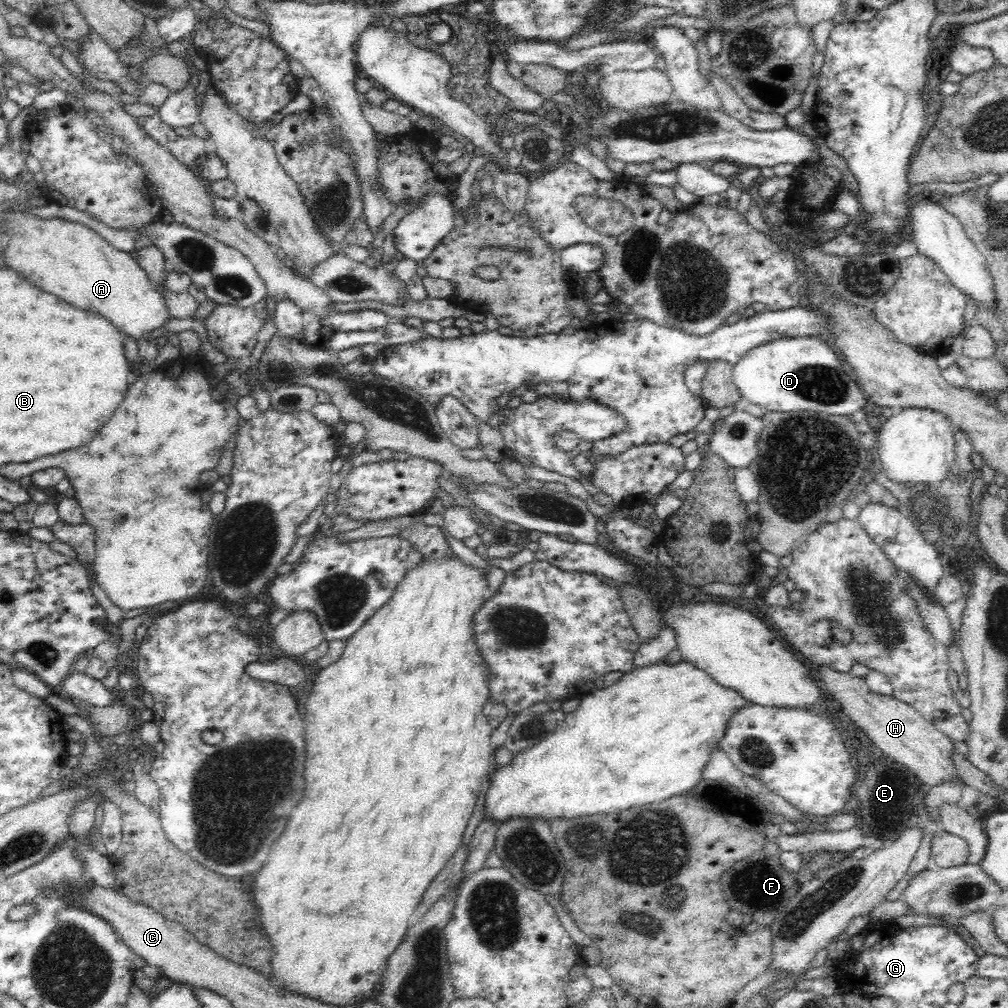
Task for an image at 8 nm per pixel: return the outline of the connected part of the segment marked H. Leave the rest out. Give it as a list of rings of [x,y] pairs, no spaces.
[[[814,666],[818,668],[820,680],[824,682],[826,690],[832,694],[841,709],[848,714],[850,720],[862,728],[864,732],[864,739],[874,746],[880,753],[899,762],[904,768],[909,768],[918,778],[918,783],[923,784],[924,787],[938,786],[942,782],[954,782],[959,780],[958,773],[956,773],[956,766],[952,759],[954,754],[954,742],[948,738],[942,731],[936,729],[931,722],[928,722],[913,706],[907,702],[898,700],[893,695],[881,695],[874,693],[869,689],[865,682],[865,678],[858,678],[850,671],[838,672],[825,666]]]

